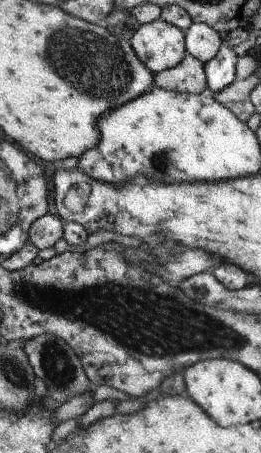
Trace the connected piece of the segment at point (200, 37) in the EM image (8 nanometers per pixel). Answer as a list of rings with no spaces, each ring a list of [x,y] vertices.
[[[193,22],[185,32],[186,53],[207,63],[217,55],[223,41],[210,25],[203,22]]]

